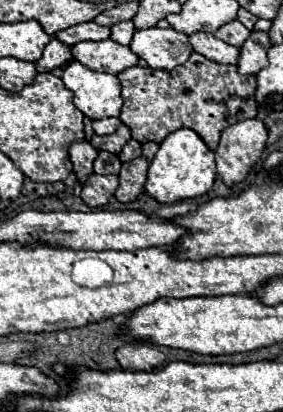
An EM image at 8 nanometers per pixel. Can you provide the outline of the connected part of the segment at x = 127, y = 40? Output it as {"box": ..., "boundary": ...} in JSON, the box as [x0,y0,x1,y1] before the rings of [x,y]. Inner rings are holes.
{"box":[111,20,135,46],"boundary":[[[125,20],[125,22],[119,22],[117,26],[111,26],[111,40],[119,42],[123,46],[129,46],[131,44],[133,34],[135,34],[133,20]]]}

